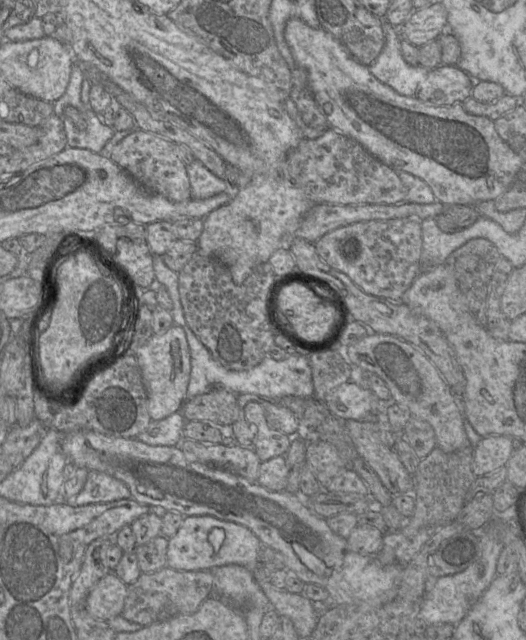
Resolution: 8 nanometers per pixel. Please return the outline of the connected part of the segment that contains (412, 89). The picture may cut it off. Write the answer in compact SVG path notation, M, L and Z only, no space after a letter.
M383 22L385 45L378 57L368 66L370 73L398 94L415 96L420 84L432 69L408 64L401 53L401 36L396 27Z

